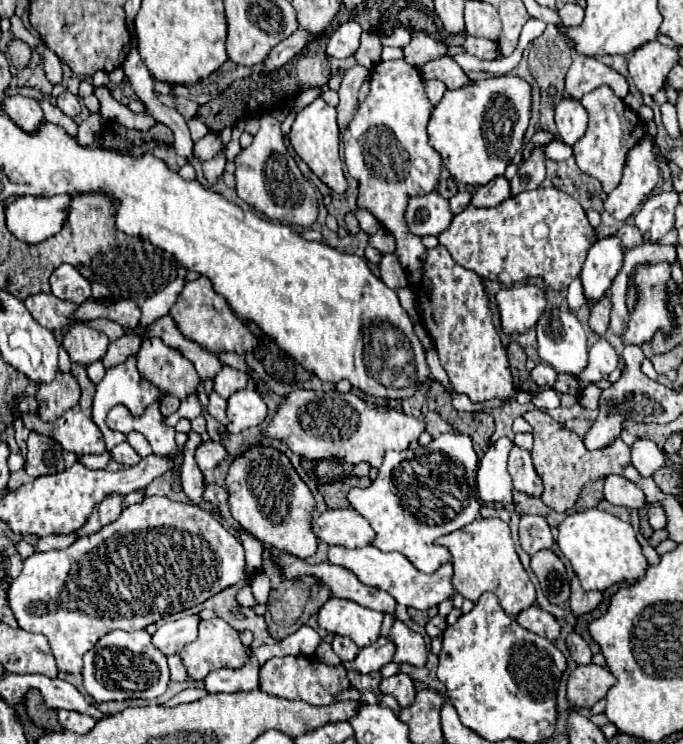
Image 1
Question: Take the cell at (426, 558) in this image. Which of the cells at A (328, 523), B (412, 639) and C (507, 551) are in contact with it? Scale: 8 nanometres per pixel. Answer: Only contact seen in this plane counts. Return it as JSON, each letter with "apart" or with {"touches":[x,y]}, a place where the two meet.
{"A":{"touches":[366,520]},"B":"apart","C":{"touches":[450,533]}}

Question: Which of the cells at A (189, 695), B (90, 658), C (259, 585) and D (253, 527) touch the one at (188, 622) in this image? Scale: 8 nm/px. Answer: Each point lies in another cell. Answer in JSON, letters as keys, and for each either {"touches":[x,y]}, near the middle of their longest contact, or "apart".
{"A":"apart","B":{"touches":[157,647]},"C":"apart","D":"apart"}

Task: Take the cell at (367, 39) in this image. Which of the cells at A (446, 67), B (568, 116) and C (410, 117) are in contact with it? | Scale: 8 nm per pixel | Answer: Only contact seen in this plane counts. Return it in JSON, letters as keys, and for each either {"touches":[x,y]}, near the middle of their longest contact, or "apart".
{"A":"apart","B":"apart","C":{"touches":[375,66]}}

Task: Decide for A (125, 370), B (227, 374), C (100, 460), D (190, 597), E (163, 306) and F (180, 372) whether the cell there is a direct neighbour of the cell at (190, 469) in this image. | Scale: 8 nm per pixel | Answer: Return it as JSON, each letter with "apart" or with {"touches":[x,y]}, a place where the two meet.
{"A":"apart","B":"apart","C":"apart","D":{"touches":[202,508]},"E":"apart","F":"apart"}

